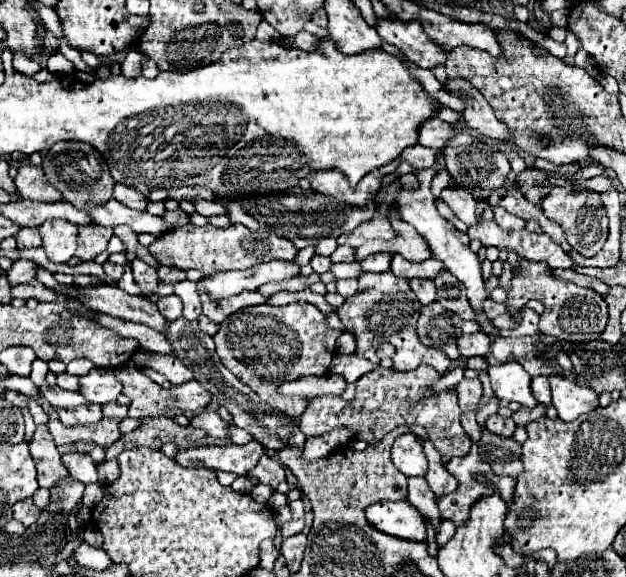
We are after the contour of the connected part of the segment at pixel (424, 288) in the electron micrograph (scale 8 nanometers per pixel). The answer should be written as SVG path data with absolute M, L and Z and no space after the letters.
M409 280L409 284L421 304L431 304L437 298L437 292L431 280Z

